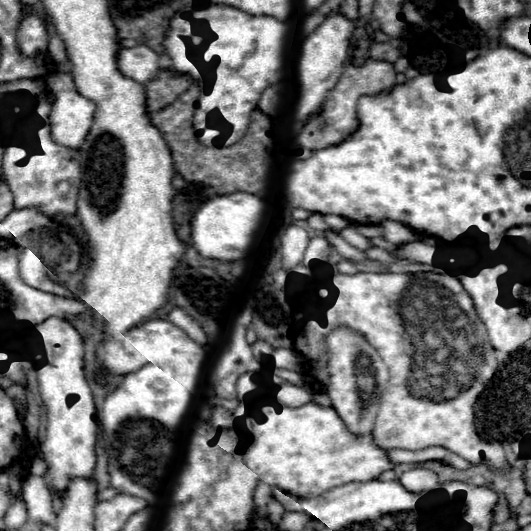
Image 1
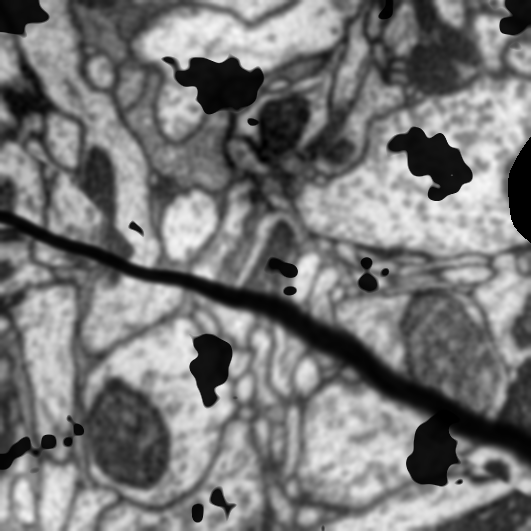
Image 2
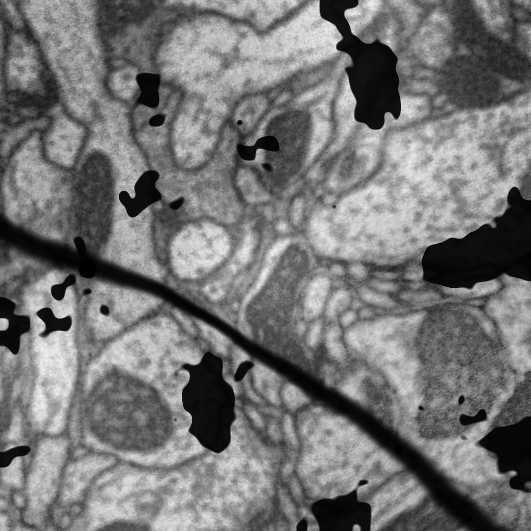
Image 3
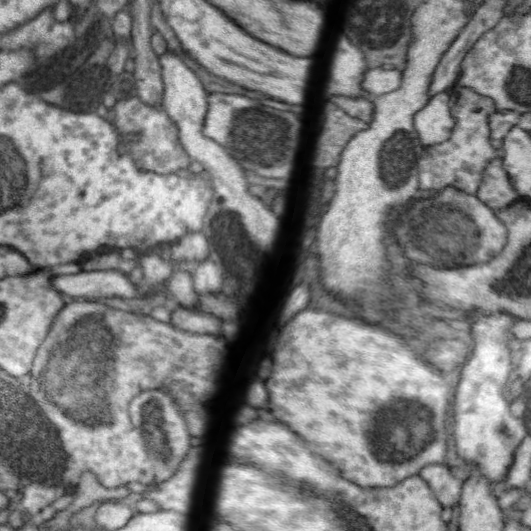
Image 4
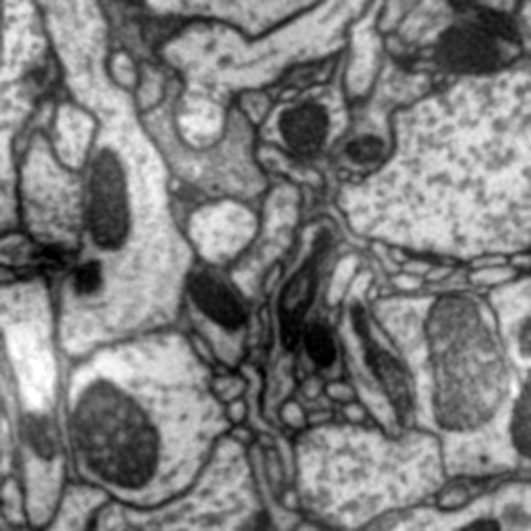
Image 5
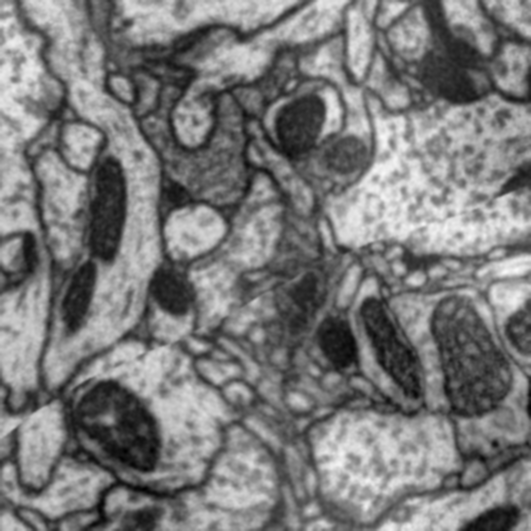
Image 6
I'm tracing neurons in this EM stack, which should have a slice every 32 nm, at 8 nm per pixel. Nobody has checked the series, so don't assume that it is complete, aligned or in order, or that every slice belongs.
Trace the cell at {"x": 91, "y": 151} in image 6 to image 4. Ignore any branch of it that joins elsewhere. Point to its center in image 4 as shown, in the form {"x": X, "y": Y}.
{"x": 433, "y": 124}

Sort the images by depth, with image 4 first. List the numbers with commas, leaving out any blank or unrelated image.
4, 1, 3, 2, 5, 6

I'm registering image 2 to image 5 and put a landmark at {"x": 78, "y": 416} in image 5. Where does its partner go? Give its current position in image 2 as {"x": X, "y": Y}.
{"x": 93, "y": 416}

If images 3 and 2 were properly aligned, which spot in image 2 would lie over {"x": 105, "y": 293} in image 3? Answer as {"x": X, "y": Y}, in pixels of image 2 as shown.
{"x": 111, "y": 302}

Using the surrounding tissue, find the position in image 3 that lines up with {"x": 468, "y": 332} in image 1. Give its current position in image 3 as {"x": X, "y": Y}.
{"x": 488, "y": 357}

